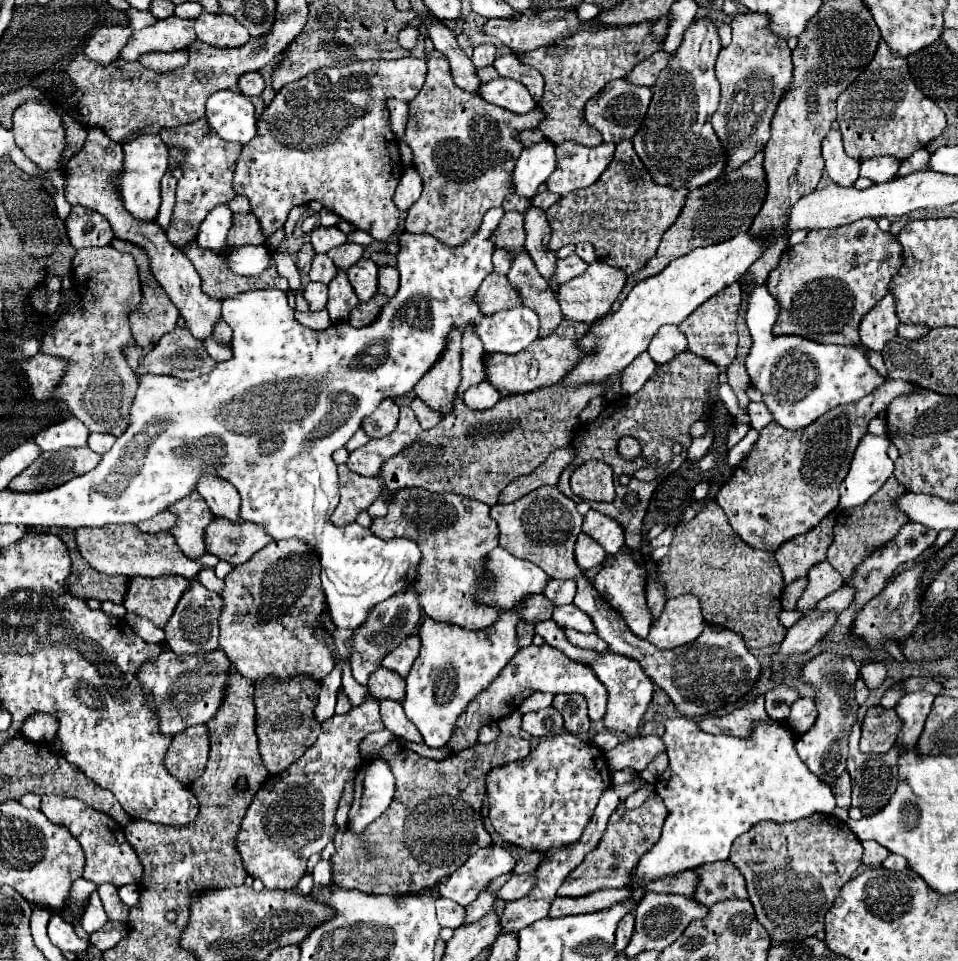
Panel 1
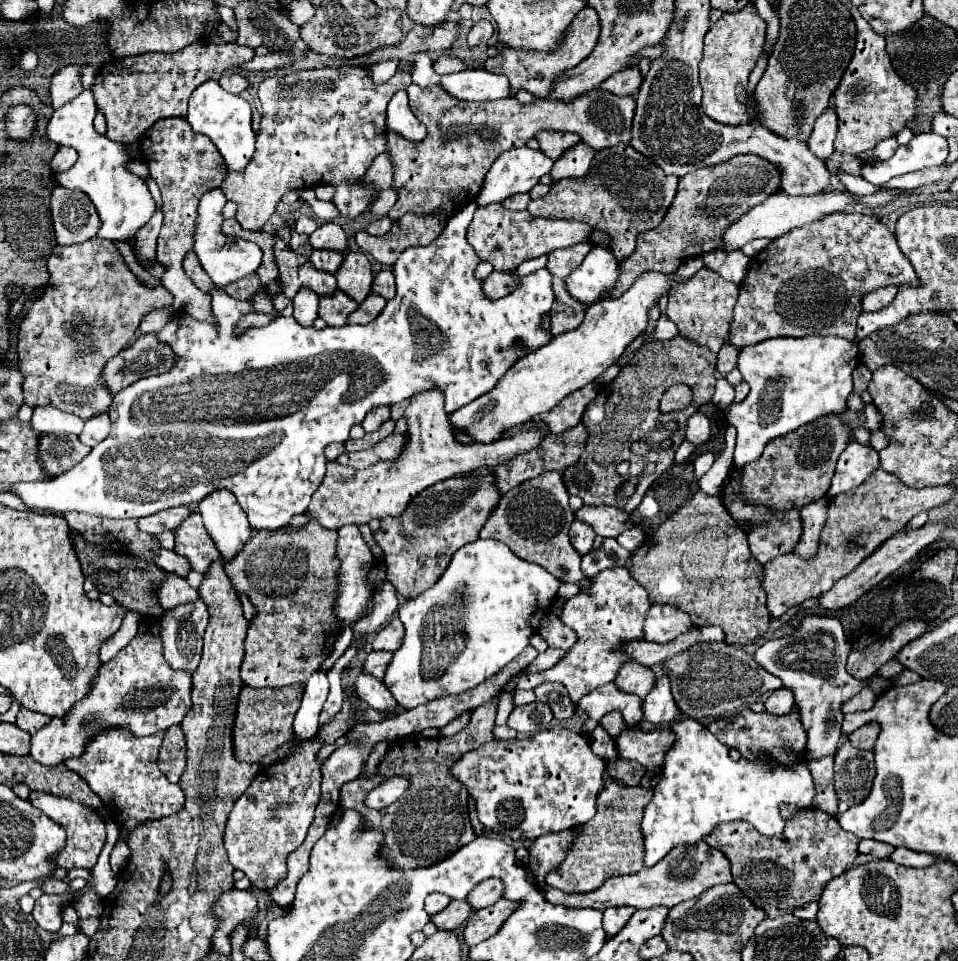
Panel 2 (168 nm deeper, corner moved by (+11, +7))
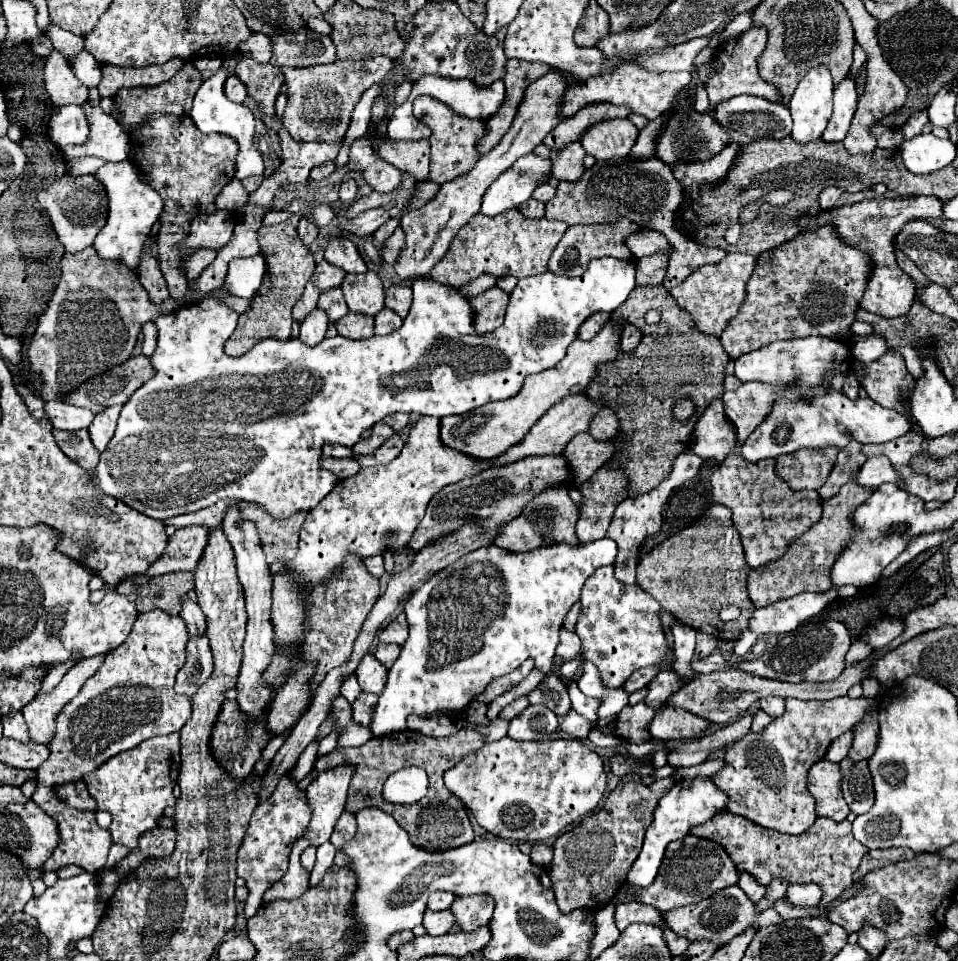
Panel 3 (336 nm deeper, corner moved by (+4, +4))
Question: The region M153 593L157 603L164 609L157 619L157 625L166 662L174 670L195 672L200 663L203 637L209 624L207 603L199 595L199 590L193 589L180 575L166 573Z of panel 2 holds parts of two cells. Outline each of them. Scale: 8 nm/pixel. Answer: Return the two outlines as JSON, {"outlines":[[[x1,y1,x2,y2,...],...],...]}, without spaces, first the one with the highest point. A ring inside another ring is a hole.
{"outlines":[[[169,573,165,574,165,578,159,582,153,593,157,603,164,611,172,609,179,604,192,602,200,597,199,590,193,589,185,578]],[[201,596,192,602,168,609,158,617,157,625,163,654,172,669,195,672,200,663,207,624,209,624,209,608]]]}

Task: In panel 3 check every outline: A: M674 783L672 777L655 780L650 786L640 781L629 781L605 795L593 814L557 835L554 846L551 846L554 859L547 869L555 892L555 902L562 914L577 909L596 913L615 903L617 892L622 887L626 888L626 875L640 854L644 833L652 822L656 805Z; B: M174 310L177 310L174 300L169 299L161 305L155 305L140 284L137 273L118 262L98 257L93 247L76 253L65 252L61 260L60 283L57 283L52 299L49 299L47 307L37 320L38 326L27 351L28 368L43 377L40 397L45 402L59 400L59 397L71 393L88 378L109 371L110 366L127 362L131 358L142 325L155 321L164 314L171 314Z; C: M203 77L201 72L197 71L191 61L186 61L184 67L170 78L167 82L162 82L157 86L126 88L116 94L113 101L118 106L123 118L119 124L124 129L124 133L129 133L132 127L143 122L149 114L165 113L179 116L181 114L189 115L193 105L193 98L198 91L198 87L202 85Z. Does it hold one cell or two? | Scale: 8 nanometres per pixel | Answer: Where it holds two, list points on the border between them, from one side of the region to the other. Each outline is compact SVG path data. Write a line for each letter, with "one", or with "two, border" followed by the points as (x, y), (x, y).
A: one
B: one
C: one

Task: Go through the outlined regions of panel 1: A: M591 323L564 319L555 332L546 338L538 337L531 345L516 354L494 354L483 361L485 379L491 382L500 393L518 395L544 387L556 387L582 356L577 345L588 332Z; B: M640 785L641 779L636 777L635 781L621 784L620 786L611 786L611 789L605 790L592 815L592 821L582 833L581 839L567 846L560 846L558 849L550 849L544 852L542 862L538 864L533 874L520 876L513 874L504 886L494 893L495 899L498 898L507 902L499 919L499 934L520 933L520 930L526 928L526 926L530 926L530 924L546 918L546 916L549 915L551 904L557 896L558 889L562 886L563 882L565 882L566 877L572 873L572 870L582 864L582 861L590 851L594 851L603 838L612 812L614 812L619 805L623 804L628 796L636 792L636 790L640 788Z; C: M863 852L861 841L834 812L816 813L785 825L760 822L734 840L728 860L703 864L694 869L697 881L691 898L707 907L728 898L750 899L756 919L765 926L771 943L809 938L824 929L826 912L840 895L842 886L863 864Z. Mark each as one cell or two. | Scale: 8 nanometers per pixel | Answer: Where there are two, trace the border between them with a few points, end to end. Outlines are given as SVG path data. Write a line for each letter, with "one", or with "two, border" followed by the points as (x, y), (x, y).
A: one
B: two, border (533, 873), (534, 882), (527, 892), (507, 903)
C: two, border (729, 858), (743, 875), (747, 898)

